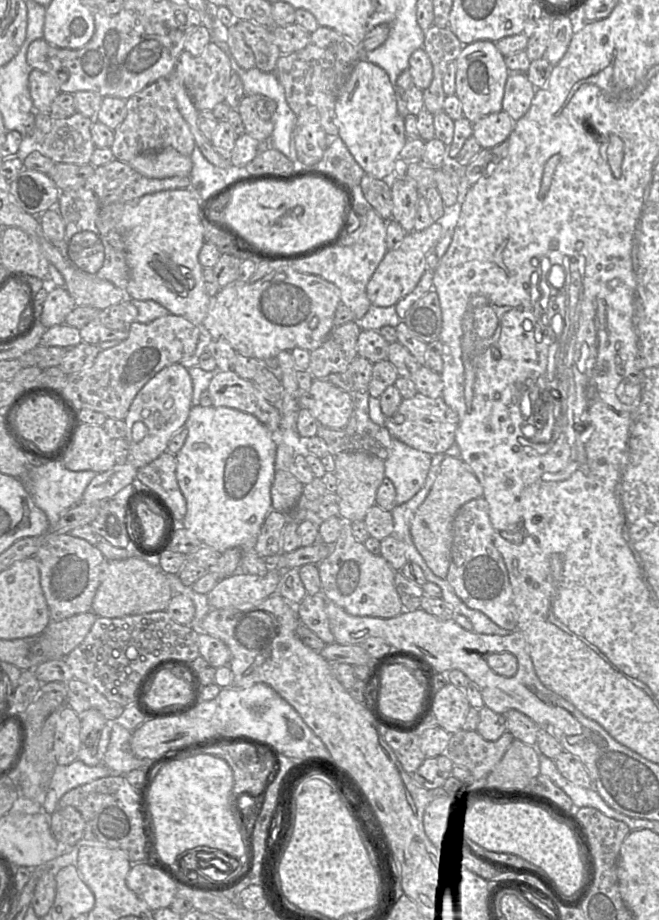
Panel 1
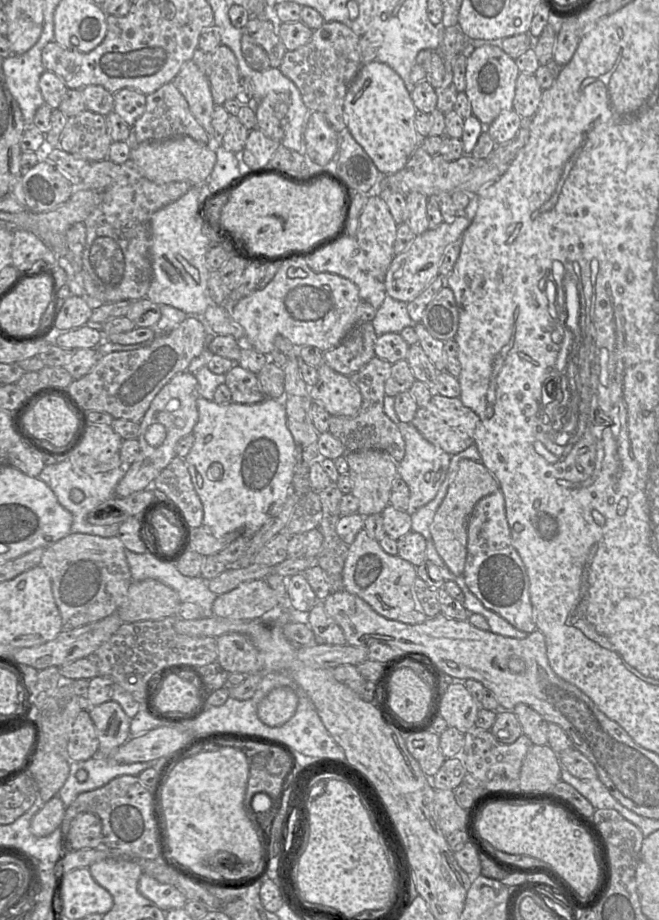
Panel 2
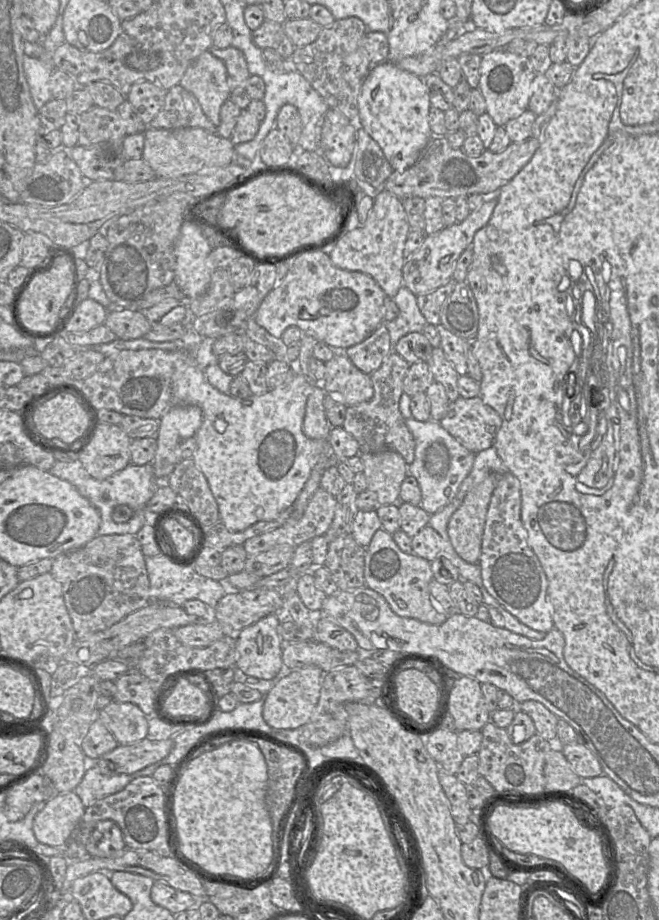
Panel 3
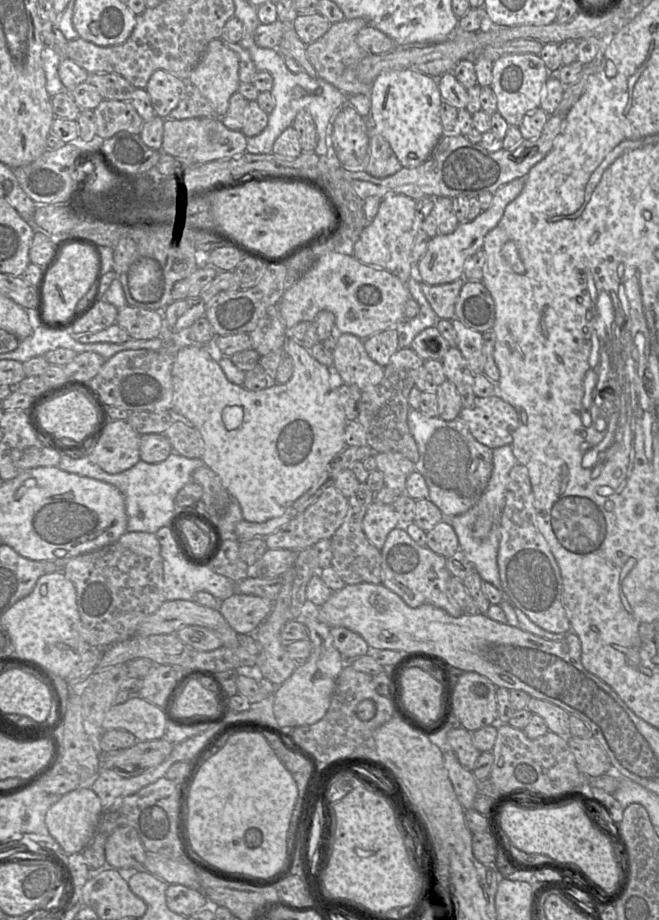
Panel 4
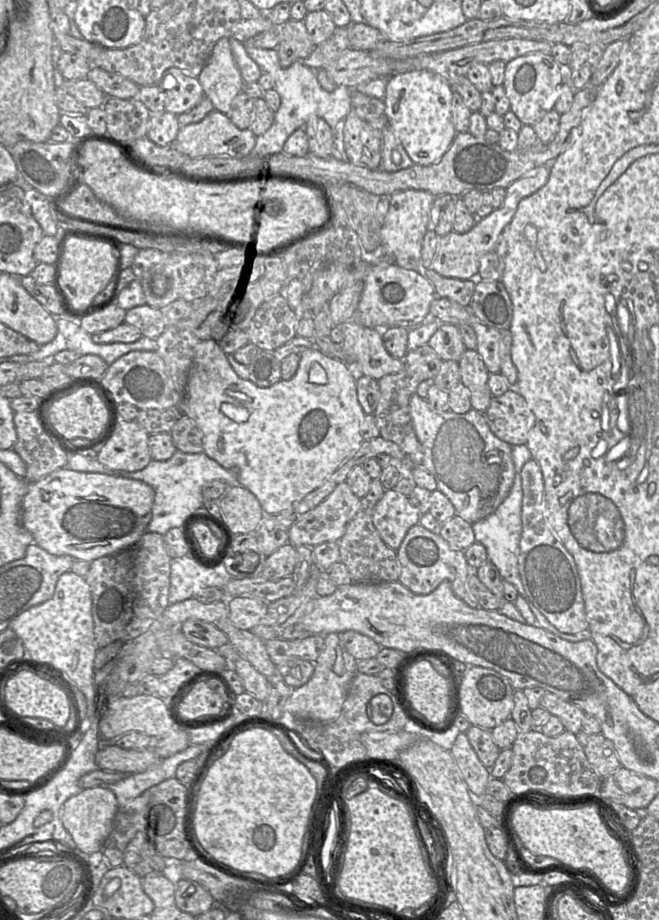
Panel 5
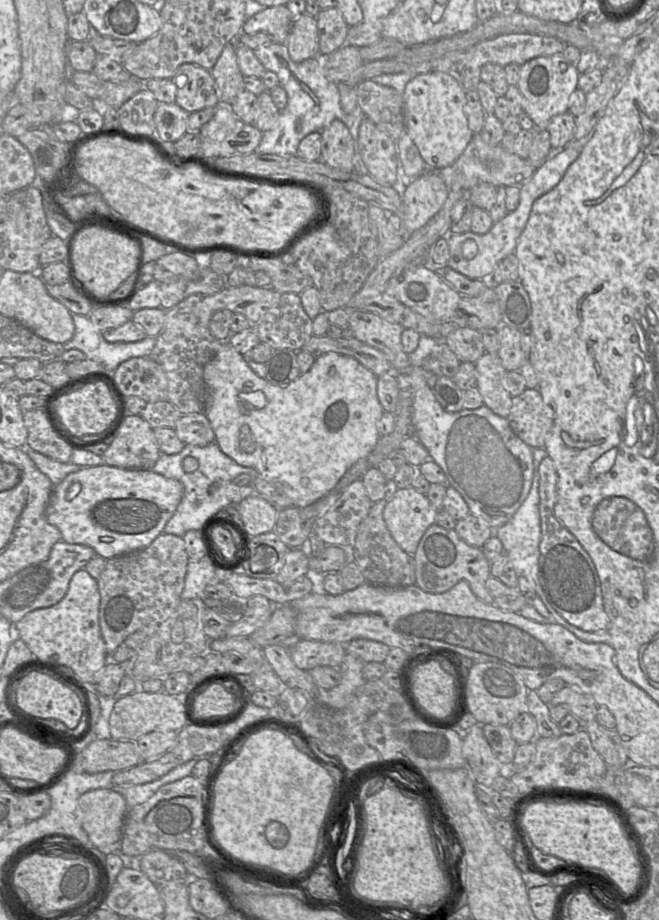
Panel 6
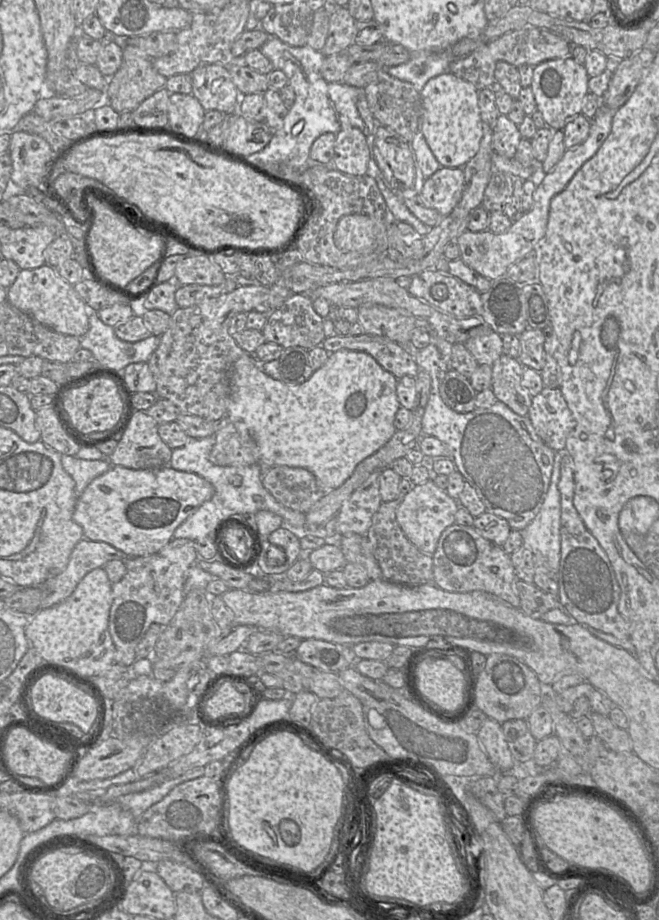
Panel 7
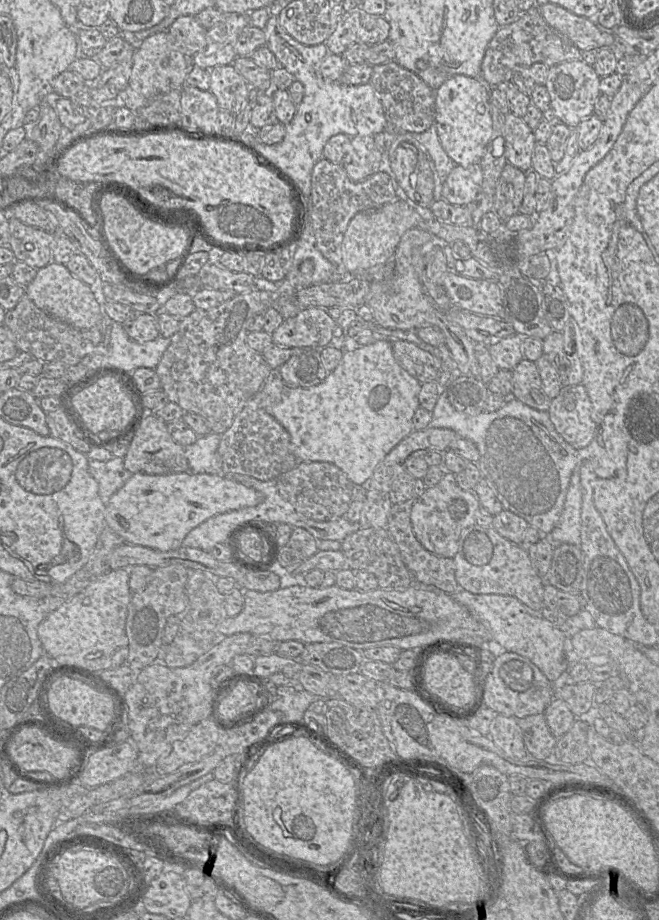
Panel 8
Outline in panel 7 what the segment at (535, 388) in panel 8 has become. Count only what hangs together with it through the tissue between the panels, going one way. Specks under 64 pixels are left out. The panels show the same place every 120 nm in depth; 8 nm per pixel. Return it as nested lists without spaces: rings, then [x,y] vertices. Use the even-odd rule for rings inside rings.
[[[503,355],[491,365],[491,370],[491,390],[497,400],[518,415],[526,416],[533,396],[522,385],[524,366],[518,359]]]

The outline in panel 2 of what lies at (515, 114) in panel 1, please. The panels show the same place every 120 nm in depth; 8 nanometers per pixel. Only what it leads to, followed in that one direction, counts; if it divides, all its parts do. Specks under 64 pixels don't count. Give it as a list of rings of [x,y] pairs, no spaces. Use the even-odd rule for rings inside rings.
[[[520,73],[516,81],[513,110],[523,119],[531,119],[539,108],[542,93],[534,74]]]

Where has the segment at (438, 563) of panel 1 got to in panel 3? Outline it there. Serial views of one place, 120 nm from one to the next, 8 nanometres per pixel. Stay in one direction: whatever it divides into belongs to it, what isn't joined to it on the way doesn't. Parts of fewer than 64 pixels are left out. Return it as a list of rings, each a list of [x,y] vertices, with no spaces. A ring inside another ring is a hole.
[[[491,473],[472,487],[452,514],[447,533],[457,555],[468,563],[478,563],[488,506],[503,473]]]

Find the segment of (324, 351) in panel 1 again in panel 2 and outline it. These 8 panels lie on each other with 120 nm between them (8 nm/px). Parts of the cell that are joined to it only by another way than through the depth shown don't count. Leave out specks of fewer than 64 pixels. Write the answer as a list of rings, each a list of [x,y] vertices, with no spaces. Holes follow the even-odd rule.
[[[358,322],[338,346],[324,352],[324,363],[346,376],[356,373],[376,356],[377,337],[371,322]]]

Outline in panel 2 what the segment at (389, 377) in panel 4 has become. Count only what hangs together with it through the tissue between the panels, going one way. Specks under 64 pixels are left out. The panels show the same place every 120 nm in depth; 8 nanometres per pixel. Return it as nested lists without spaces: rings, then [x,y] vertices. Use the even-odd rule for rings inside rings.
[[[375,356],[360,371],[349,375],[362,396],[360,410],[352,417],[331,416],[328,432],[339,439],[348,452],[382,450],[398,463],[405,455],[405,442],[398,426],[384,412],[385,382],[391,367],[392,363]]]

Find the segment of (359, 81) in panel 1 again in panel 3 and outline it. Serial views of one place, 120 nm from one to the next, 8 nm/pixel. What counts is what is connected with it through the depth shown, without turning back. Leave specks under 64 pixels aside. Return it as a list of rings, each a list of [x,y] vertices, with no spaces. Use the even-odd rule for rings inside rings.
[[[388,61],[372,66],[358,96],[363,129],[379,144],[394,172],[413,166],[431,139],[429,90],[422,78]]]

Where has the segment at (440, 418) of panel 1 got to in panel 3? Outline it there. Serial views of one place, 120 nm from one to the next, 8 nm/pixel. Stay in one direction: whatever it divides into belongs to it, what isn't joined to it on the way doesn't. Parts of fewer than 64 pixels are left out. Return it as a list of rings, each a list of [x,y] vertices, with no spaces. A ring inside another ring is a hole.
[[[479,396],[459,397],[450,402],[439,424],[462,446],[476,454],[493,447],[502,418]]]

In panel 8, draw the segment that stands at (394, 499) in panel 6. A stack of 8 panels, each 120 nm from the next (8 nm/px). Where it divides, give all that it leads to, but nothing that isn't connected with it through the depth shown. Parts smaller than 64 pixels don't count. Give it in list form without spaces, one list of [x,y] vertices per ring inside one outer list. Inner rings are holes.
[[[447,471],[436,485],[427,487],[424,493],[416,498],[410,514],[413,533],[429,552],[453,558],[462,531],[476,524],[475,516],[479,508],[481,505],[475,493],[462,489],[456,482],[455,474]]]

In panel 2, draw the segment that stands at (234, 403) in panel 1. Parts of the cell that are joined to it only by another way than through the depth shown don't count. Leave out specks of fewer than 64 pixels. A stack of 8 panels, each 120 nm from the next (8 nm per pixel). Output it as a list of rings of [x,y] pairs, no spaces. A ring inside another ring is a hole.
[[[238,364],[225,374],[224,384],[230,389],[233,403],[256,404],[266,398],[259,386],[257,374],[245,370]]]

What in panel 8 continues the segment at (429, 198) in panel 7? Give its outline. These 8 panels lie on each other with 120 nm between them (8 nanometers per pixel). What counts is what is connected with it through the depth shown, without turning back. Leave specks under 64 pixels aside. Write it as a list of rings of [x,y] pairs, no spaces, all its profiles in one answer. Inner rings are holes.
[[[479,163],[456,165],[442,183],[441,199],[459,206],[468,205],[476,199],[482,179]]]

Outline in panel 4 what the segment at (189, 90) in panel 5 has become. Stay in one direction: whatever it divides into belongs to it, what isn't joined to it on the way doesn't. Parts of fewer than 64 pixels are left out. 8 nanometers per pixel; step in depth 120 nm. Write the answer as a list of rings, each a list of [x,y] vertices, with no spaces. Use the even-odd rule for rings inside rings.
[[[155,71],[145,87],[150,96],[155,116],[166,119],[178,105],[187,84],[187,80],[181,79],[168,71]]]

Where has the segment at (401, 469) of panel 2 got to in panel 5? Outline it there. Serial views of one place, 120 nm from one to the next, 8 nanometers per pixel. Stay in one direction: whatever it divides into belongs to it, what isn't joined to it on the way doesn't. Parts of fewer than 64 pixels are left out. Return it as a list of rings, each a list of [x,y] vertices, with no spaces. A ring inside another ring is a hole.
[[[416,392],[409,401],[414,432],[423,448],[423,465],[435,478],[437,490],[453,504],[456,516],[473,524],[491,515],[509,494],[516,471],[512,446],[497,438],[482,412],[437,412]]]

